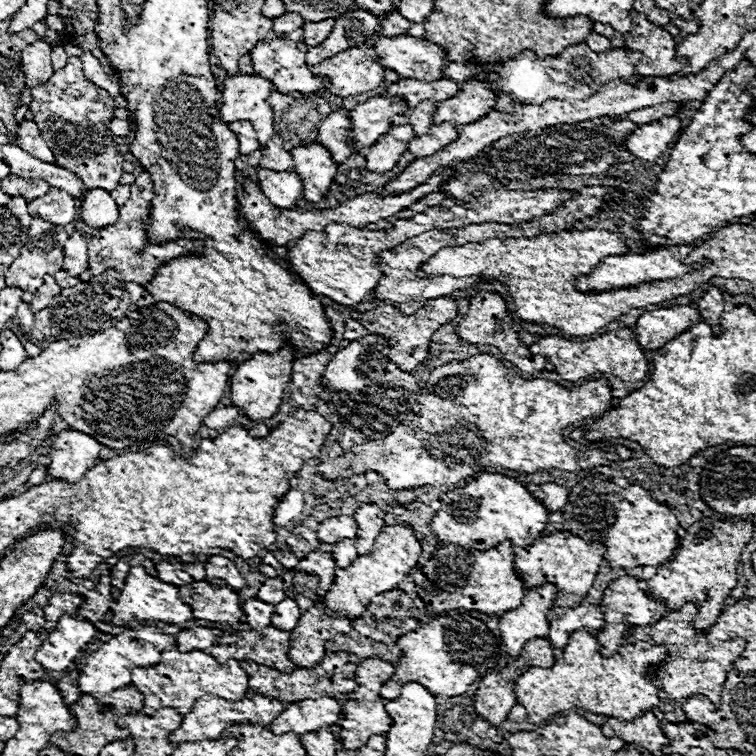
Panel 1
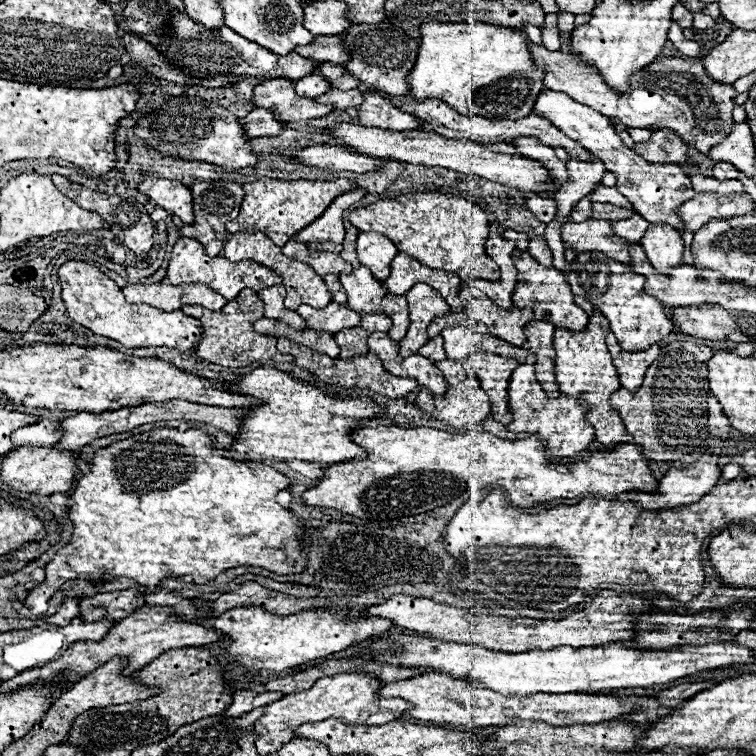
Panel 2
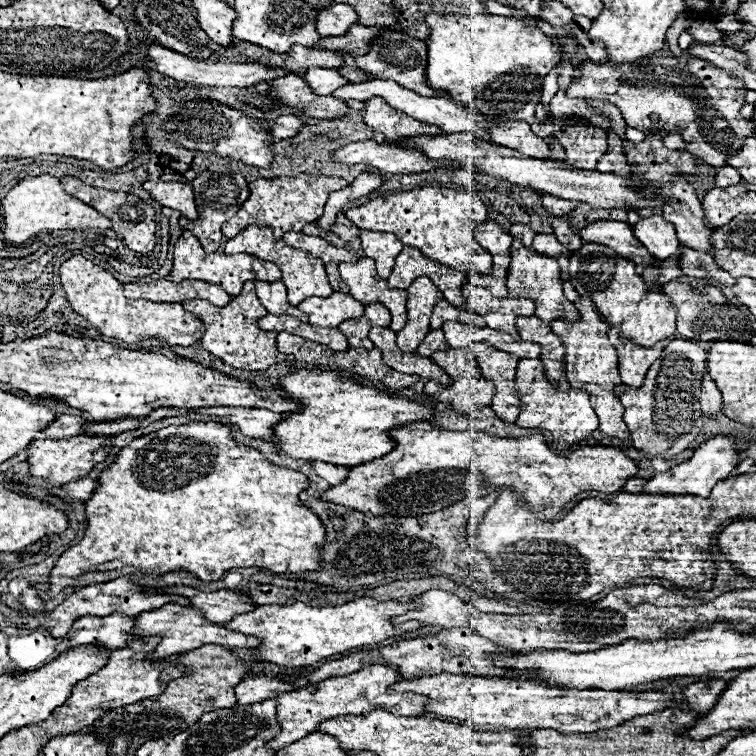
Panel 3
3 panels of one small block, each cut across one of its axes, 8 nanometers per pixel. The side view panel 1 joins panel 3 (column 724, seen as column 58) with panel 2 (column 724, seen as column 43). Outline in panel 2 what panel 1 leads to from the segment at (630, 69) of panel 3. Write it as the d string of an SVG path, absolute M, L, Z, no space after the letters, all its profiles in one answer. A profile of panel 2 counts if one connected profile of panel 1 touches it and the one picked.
M526 38L532 60L538 68L544 70L544 86L556 92L564 92L572 96L576 102L594 108L596 112L618 118L628 128L670 128L680 138L692 146L696 146L702 154L728 136L728 128L732 128L732 110L736 90L730 84L716 84L704 72L704 66L690 58L658 58L644 72L636 72L632 76L632 92L628 96L616 96L612 88L608 88L588 64L576 60L576 56L568 56L566 52L552 52L540 44L534 44Z

